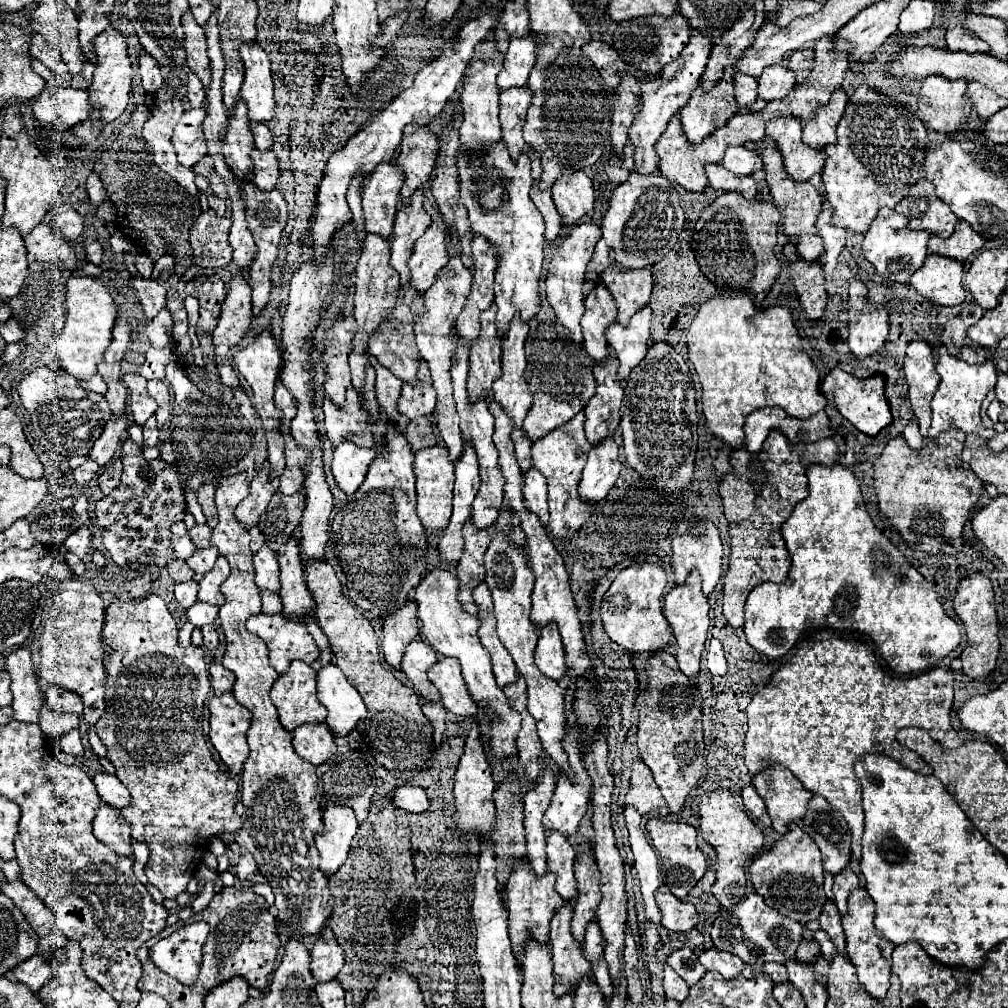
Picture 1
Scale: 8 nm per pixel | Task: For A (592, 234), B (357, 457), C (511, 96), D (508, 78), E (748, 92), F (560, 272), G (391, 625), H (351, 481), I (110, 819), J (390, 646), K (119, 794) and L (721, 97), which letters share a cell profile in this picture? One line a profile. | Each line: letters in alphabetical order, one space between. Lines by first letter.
A F
B H
C
D
E
G J
I
K
L

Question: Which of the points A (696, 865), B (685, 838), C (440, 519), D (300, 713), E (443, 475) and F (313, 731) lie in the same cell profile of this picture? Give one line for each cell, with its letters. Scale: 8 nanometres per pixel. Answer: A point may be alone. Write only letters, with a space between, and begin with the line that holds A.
A B
C E
D
F

